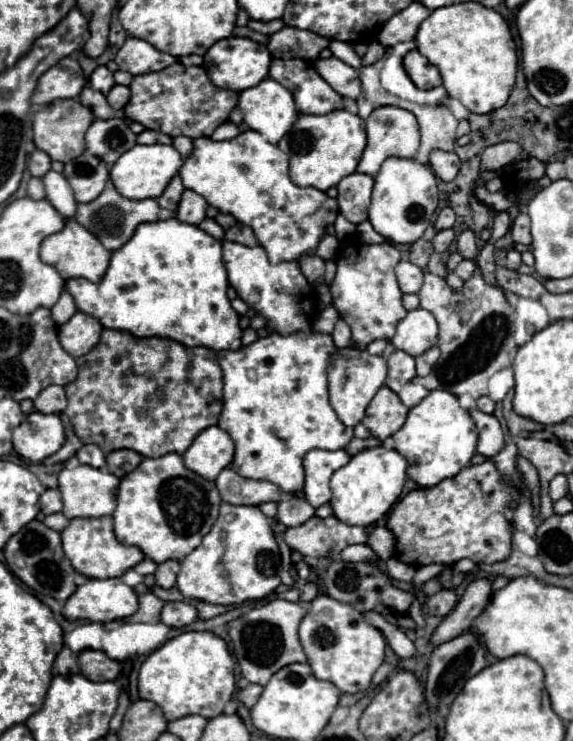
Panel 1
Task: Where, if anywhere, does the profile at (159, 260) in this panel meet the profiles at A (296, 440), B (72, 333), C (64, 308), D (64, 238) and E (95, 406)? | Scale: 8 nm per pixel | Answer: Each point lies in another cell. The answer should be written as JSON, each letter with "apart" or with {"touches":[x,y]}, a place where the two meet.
{"A":{"touches":[228,349]},"B":{"touches":[93,317]},"C":{"touches":[72,298]},"D":{"touches":[89,279]},"E":{"touches":[161,337]}}

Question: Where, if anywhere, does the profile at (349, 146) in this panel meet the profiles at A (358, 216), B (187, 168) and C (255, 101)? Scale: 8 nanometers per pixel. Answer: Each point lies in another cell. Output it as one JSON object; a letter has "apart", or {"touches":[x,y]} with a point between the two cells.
{"A":{"touches":[344,177]},"B":{"touches":[289,173]},"C":{"touches":[288,131]}}

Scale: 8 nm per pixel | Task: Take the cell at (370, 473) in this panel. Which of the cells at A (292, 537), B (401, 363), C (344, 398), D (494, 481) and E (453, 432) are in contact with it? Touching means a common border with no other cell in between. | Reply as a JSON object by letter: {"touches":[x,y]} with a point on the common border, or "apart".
{"A":{"touches":[347,523]},"B":"apart","C":"apart","D":{"touches":[394,505]},"E":{"touches":[405,461]}}

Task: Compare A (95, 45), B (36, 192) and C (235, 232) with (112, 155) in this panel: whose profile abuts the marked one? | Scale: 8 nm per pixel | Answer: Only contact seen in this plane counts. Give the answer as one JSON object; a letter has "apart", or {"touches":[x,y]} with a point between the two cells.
{"A":"apart","B":"apart","C":"apart"}

